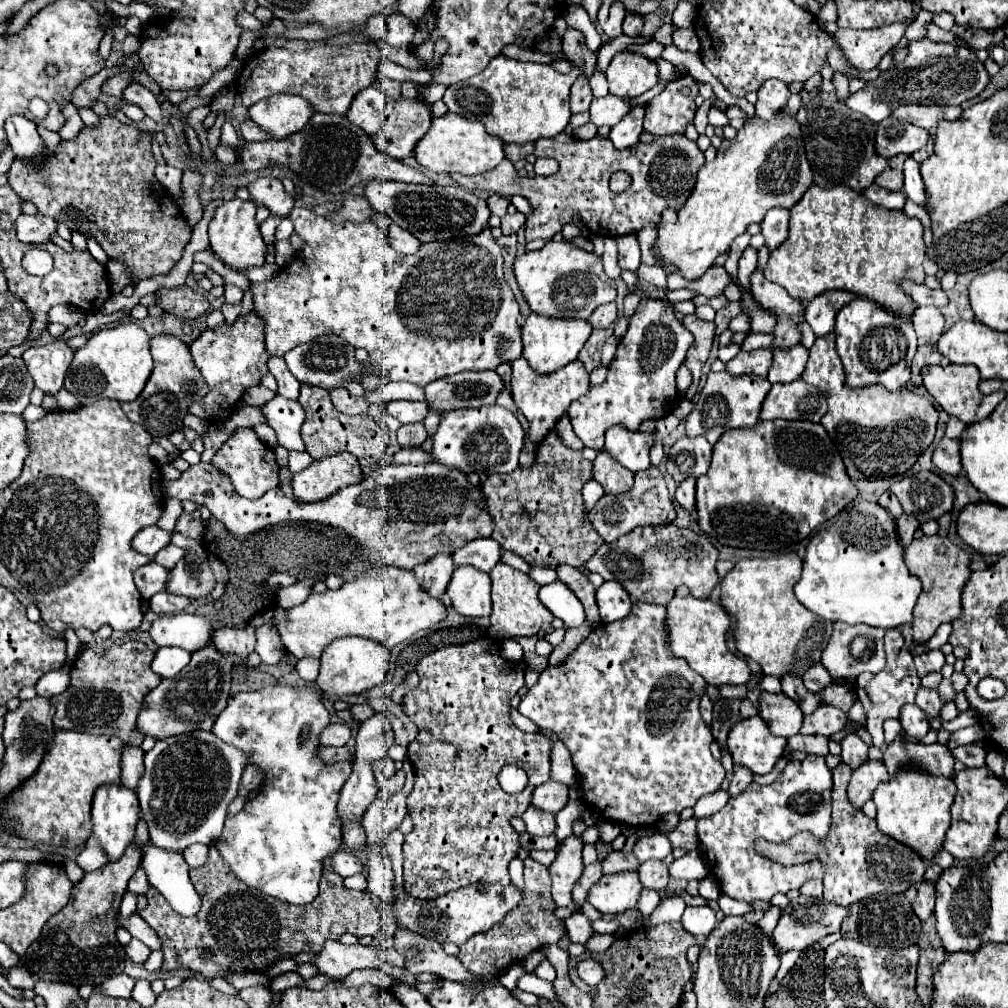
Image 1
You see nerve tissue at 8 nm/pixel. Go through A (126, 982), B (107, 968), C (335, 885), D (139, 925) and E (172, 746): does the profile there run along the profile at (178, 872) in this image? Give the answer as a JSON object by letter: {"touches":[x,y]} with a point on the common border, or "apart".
{"A":"apart","B":{"touches":[141,856]},"C":{"touches":[171,906]},"D":"apart","E":{"touches":[163,848]}}

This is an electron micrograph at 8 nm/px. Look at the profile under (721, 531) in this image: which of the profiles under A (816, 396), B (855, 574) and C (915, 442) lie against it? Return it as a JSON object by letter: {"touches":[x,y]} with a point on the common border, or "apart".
{"A":{"touches":[791,419]},"B":{"touches":[833,516]},"C":{"touches":[837,451]}}

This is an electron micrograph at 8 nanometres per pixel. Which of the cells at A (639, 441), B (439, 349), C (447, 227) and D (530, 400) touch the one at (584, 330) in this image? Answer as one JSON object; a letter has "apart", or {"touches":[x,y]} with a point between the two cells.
{"A":"apart","B":{"touches":[521,338]},"C":"apart","D":{"touches":[545,373]}}

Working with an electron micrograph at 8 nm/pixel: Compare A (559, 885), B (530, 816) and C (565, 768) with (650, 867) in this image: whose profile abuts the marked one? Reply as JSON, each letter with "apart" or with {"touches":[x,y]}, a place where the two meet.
{"A":"apart","B":"apart","C":"apart"}

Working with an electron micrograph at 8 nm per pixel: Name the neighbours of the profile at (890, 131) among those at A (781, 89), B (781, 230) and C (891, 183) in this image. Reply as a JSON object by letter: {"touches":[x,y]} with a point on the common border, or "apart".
{"A":"apart","B":"apart","C":{"touches":[900,153]}}

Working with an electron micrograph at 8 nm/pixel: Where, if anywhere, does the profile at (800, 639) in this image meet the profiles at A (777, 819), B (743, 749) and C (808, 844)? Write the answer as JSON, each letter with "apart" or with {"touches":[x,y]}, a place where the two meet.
{"A":"apart","B":"apart","C":"apart"}

